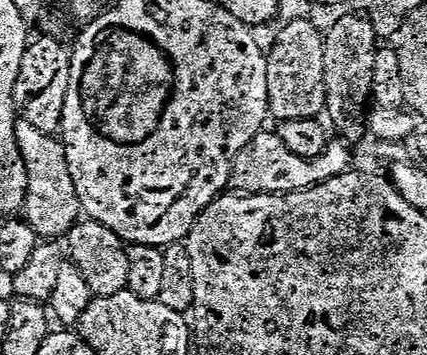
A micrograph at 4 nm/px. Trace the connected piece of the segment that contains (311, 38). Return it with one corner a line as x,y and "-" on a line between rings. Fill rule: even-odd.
312,19
298,20
285,24
276,37
272,50
267,50
268,59
268,112
277,122
311,121
325,112
327,103
326,72
323,49
325,34
316,30

